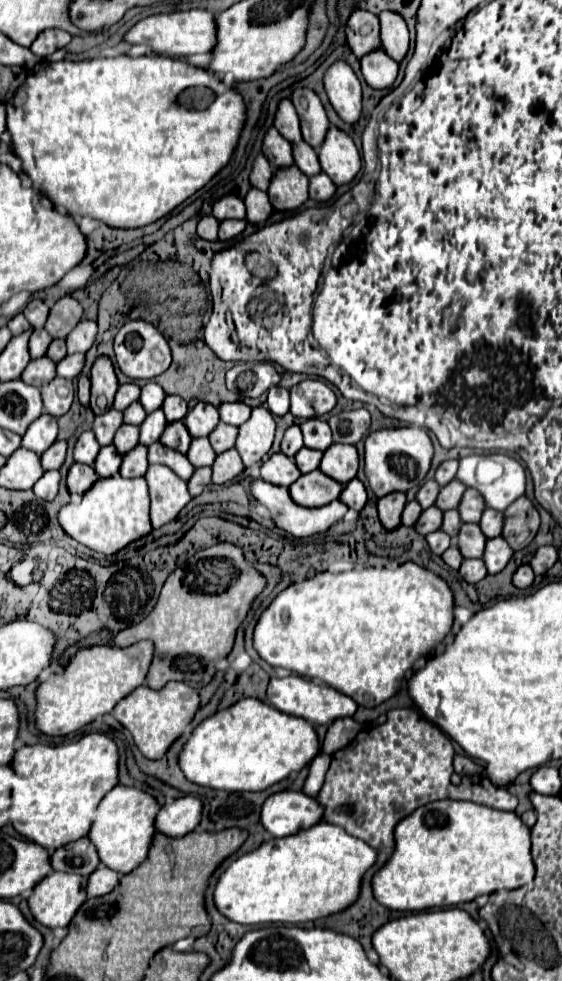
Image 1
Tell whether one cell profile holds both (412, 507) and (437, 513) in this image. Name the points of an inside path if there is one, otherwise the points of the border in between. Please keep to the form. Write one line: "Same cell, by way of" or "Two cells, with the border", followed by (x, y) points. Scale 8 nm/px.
Two cells, with the border (414, 527), (414, 525), (417, 523), (417, 520), (421, 517), (421, 514), (423, 513), (424, 509)

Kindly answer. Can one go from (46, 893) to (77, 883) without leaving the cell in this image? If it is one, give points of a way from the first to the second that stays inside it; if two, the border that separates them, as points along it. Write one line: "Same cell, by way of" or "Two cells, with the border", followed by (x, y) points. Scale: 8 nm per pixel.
Same cell, by way of (62, 890)

